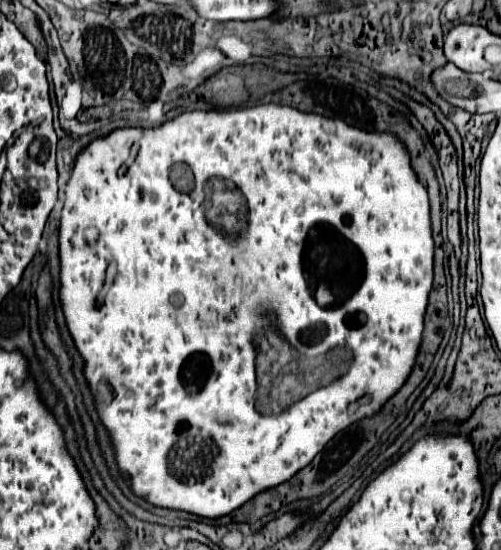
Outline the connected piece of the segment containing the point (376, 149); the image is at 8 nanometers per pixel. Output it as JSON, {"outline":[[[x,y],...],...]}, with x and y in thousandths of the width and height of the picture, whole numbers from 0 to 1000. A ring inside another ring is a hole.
{"outline":[[[531,187],[531,191],[511,191],[511,195],[491,195],[491,198],[423,198],[423,202],[411,202],[411,198],[387,198],[387,202],[367,202],[367,205],[359,205],[359,209],[351,209],[351,213],[347,213],[347,216],[339,216],[339,220],[331,220],[331,224],[323,224],[323,227],[315,227],[315,231],[291,231],[291,235],[279,235],[279,231],[248,231],[248,235],[228,235],[228,238],[224,238],[224,242],[216,242],[216,245],[212,245],[212,249],[204,249],[204,253],[188,253],[188,256],[180,256],[180,260],[176,260],[176,267],[172,267],[172,271],[168,271],[168,275],[164,275],[164,278],[156,278],[156,285],[152,285],[152,293],[148,293],[148,304],[144,304],[144,315],[140,315],[140,325],[136,325],[136,333],[132,333],[132,358],[128,358],[128,376],[124,376],[124,398],[120,398],[120,416],[116,416],[116,460],[120,460],[120,529],[116,529],[116,540],[120,540],[120,555],[124,555],[124,569],[128,569],[128,584],[132,584],[132,595],[136,595],[136,605],[140,605],[140,613],[144,613],[144,620],[148,620],[148,631],[152,631],[152,638],[156,638],[156,642],[160,642],[160,649],[164,649],[164,656],[168,656],[168,685],[172,685],[172,693],[176,693],[176,700],[180,700],[180,707],[184,707],[184,711],[188,711],[188,707],[200,707],[200,689],[204,689],[204,693],[208,693],[208,700],[212,700],[212,707],[216,707],[216,711],[212,711],[212,725],[216,725],[216,729],[212,729],[212,725],[208,725],[208,729],[204,729],[204,733],[200,733],[200,729],[196,729],[196,751],[200,751],[200,765],[204,765],[204,773],[208,773],[208,776],[212,776],[212,780],[216,780],[216,795],[220,795],[220,805],[224,805],[224,813],[228,813],[228,831],[232,831],[232,842],[236,842],[236,853],[240,853],[240,856],[244,856],[244,860],[248,860],[248,864],[255,864],[255,871],[259,871],[259,885],[263,885],[263,893],[267,893],[267,900],[275,900],[275,904],[283,904],[283,907],[291,907],[291,911],[295,911],[295,915],[299,915],[299,918],[307,918],[307,922],[323,922],[323,925],[343,925],[343,929],[371,929],[371,933],[383,933],[383,936],[395,936],[395,940],[407,940],[407,944],[439,944],[439,940],[447,940],[447,936],[459,936],[459,933],[463,933],[463,929],[467,929],[467,925],[479,925],[479,922],[483,922],[483,918],[487,918],[487,915],[491,915],[491,911],[499,911],[499,907],[503,907],[503,904],[507,904],[507,900],[515,900],[515,896],[519,896],[519,893],[531,893],[531,889],[543,889],[543,885],[555,885],[555,882],[563,882],[563,878],[571,878],[571,875],[579,875],[579,867],[587,867],[587,864],[591,864],[591,860],[595,860],[595,856],[599,856],[599,853],[607,853],[607,849],[611,849],[611,845],[615,845],[615,842],[619,842],[619,838],[623,838],[623,835],[627,835],[627,831],[631,831],[631,827],[635,827],[635,824],[639,824],[639,820],[643,820],[643,816],[647,816],[647,809],[651,809],[651,805],[655,805],[655,802],[659,802],[659,798],[663,798],[663,795],[667,795],[667,791],[671,791],[671,787],[679,787],[679,784],[687,784],[687,780],[691,780],[691,776],[699,776],[699,773],[703,773],[703,769],[711,769],[711,765],[719,765],[719,762],[727,762],[727,758],[743,758],[743,755],[750,755],[750,751],[754,751],[754,747],[758,747],[758,744],[762,744],[762,740],[766,740],[766,736],[770,736],[770,729],[774,729],[774,725],[782,725],[782,722],[786,722],[786,718],[790,718],[790,715],[794,715],[794,711],[798,711],[798,707],[802,707],[802,700],[806,700],[806,696],[810,696],[810,693],[814,693],[814,685],[818,685],[818,678],[822,678],[822,671],[826,671],[826,660],[830,660],[830,649],[834,649],[834,635],[838,635],[838,624],[842,624],[842,616],[838,616],[838,613],[826,613],[826,605],[834,605],[834,591],[846,591],[846,573],[850,573],[850,558],[854,558],[854,536],[858,536],[858,525],[862,525],[862,515],[866,515],[866,435],[862,435],[862,409],[858,409],[858,365],[854,365],[854,347],[850,347],[850,340],[846,340],[846,336],[842,336],[842,333],[838,333],[838,329],[834,329],[834,318],[830,318],[830,311],[826,311],[826,307],[822,307],[822,300],[818,300],[818,278],[814,278],[814,271],[810,271],[810,264],[806,264],[806,256],[794,256],[794,249],[790,249],[790,245],[786,245],[786,242],[778,242],[778,238],[727,238],[727,235],[715,235],[715,231],[703,231],[703,227],[691,227],[691,224],[687,224],[687,220],[683,220],[683,216],[671,216],[671,213],[651,213],[651,209],[635,209],[635,205],[611,205],[611,202],[599,202],[599,198],[587,198],[587,195],[571,195],[571,191],[551,191],[551,187]],[[347,293],[371,293],[371,296],[375,296],[375,300],[379,300],[379,307],[387,307],[387,322],[395,322],[395,329],[387,329],[387,344],[383,344],[383,347],[379,347],[379,351],[363,351],[363,347],[355,347],[355,344],[347,344],[347,329],[339,329],[339,322],[331,322],[331,315],[335,315],[335,311],[339,311],[339,300],[347,300]],[[419,322],[447,322],[447,325],[463,325],[463,329],[467,329],[467,333],[471,333],[471,340],[475,340],[475,344],[479,344],[479,347],[483,347],[483,355],[487,355],[487,358],[491,358],[491,369],[495,369],[495,402],[491,402],[491,413],[487,413],[487,418],[485,418],[485,420],[483,420],[483,422],[481,422],[481,425],[479,425],[479,431],[477,431],[477,433],[475,433],[475,436],[471,436],[471,438],[461,438],[461,436],[459,436],[459,435],[457,435],[457,433],[455,433],[455,431],[453,431],[453,429],[451,429],[451,431],[447,431],[447,427],[443,427],[443,424],[435,424],[435,420],[431,420],[431,416],[427,416],[427,413],[419,413],[419,409],[415,409],[415,395],[411,395],[411,362],[415,362],[415,358],[439,358],[439,355],[447,355],[447,351],[451,351],[451,329],[415,329],[415,325],[419,325]],[[216,409],[224,409],[224,413],[228,413],[228,420],[232,420],[232,424],[224,424],[224,427],[216,427]],[[619,416],[635,416],[635,427],[631,427],[631,431],[623,431],[623,427],[619,427]],[[643,515],[655,515],[655,518],[659,518],[659,522],[671,522],[671,518],[679,518],[679,522],[683,522],[683,525],[687,525],[687,529],[709,529],[709,531],[707,531],[707,533],[705,533],[705,535],[703,535],[703,536],[701,536],[701,538],[697,538],[697,540],[695,540],[695,542],[691,542],[691,544],[689,544],[689,545],[687,545],[687,547],[671,547],[671,551],[667,551],[667,576],[707,576],[707,571],[709,571],[709,576],[707,576],[707,584],[723,584],[723,627],[715,627],[715,635],[707,635],[707,627],[691,627],[691,631],[695,631],[695,635],[699,635],[699,638],[703,638],[703,660],[699,660],[699,667],[695,667],[695,678],[691,678],[691,682],[683,682],[683,685],[679,685],[679,689],[671,689],[671,693],[667,693],[667,696],[659,696],[659,700],[655,700],[655,704],[643,704],[643,707],[635,707],[635,711],[627,711],[627,715],[619,715],[619,718],[615,718],[615,722],[607,722],[607,725],[603,725],[603,729],[595,729],[595,733],[587,733],[587,736],[583,736],[583,740],[575,740],[575,744],[571,744],[571,747],[563,747],[563,751],[559,751],[559,755],[551,755],[551,758],[527,758],[527,755],[519,755],[519,751],[515,751],[515,747],[511,747],[511,742],[509,742],[509,716],[511,716],[511,711],[513,711],[513,695],[511,695],[511,673],[509,673],[509,662],[507,662],[507,658],[509,658],[509,653],[511,653],[511,631],[509,631],[509,625],[507,625],[507,609],[509,609],[509,605],[511,605],[511,602],[513,602],[513,600],[515,600],[515,598],[517,598],[517,596],[519,596],[519,595],[521,595],[521,589],[509,589],[509,585],[497,585],[497,578],[499,578],[499,573],[503,573],[503,571],[505,571],[505,569],[507,569],[507,565],[511,565],[511,562],[515,562],[515,558],[529,558],[529,562],[531,562],[531,564],[533,564],[533,565],[535,565],[535,576],[537,576],[537,580],[543,580],[543,582],[549,582],[549,584],[551,584],[551,587],[553,587],[553,593],[555,593],[555,595],[557,595],[557,600],[559,600],[559,591],[555,591],[555,569],[571,569],[571,555],[579,555],[579,547],[587,547],[587,540],[611,540],[611,525],[631,525],[631,522],[635,522],[635,518],[643,518]],[[383,704],[391,704],[391,707],[395,707],[395,711],[391,711],[391,715],[387,715],[387,711],[383,711]],[[387,787],[403,787],[403,795],[411,795],[411,809],[419,809],[419,816],[427,816],[427,820],[419,820],[419,824],[415,824],[415,827],[407,827],[407,831],[399,831],[399,835],[407,835],[407,838],[403,838],[403,842],[415,842],[415,845],[395,845],[395,842],[399,842],[399,838],[395,838],[395,831],[391,831],[391,835],[387,835],[387,831],[383,831],[383,835],[379,835],[379,827],[375,827],[375,820],[355,820],[355,816],[351,816],[351,813],[347,813],[347,816],[339,816],[339,809],[347,809],[347,802],[351,802],[351,809],[355,809],[355,805],[359,805],[359,802],[367,802],[367,798],[363,798],[363,795],[387,795]]]}

